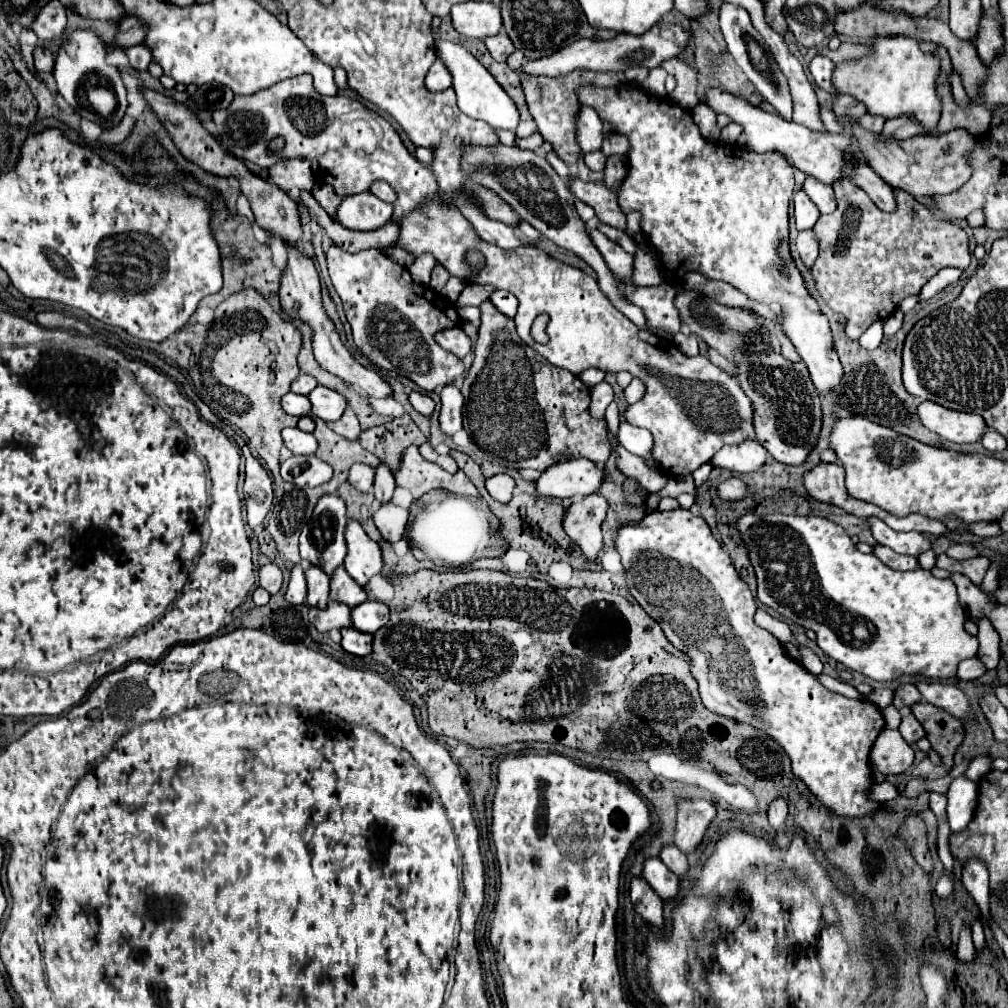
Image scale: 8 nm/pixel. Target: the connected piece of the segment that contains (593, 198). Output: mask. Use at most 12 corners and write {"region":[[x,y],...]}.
{"region":[[573,177],[569,187],[601,223],[625,231],[615,191]]}

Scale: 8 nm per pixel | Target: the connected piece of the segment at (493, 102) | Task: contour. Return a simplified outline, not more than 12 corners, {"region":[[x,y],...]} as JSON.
{"region":[[439,39],[457,107],[493,129],[515,131],[519,111],[465,47]]}

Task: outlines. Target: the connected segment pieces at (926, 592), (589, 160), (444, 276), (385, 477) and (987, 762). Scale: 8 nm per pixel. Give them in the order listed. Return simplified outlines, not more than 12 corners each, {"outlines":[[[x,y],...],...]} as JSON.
{"outlines":[[[745,513],[757,601],[875,681],[977,655],[951,579]],[[601,151],[587,153],[585,163],[591,171],[605,169]],[[435,265],[431,273],[429,287],[439,293],[447,279],[449,271],[443,265]],[[389,465],[375,469],[375,499],[387,503],[395,489]],[[989,755],[973,759],[964,776],[979,782],[990,771]]]}

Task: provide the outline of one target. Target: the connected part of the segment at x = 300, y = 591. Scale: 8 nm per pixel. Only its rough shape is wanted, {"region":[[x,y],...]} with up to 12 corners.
{"region":[[303,567],[291,571],[285,599],[291,605],[305,603],[307,585]]}

